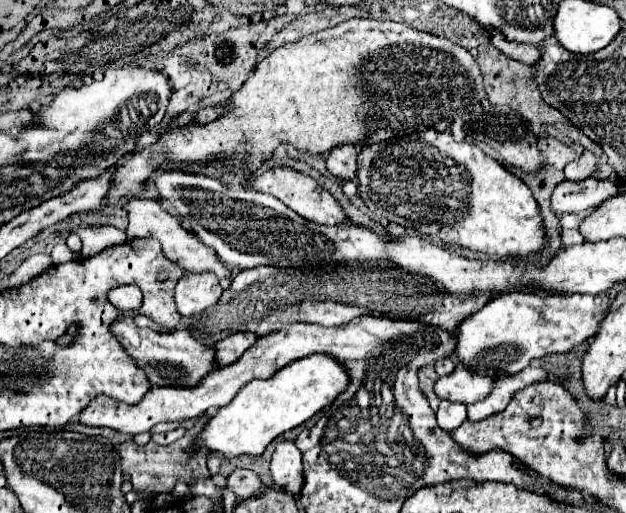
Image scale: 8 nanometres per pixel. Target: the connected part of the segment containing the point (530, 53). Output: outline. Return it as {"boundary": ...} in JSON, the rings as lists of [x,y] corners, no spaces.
{"boundary":[[[492,31],[492,45],[500,47],[502,53],[506,53],[508,57],[516,59],[518,63],[524,63],[528,67],[536,65],[542,57],[540,53],[540,47],[538,45],[522,45],[522,43],[504,43],[504,39],[500,39],[500,33],[498,31]]]}

